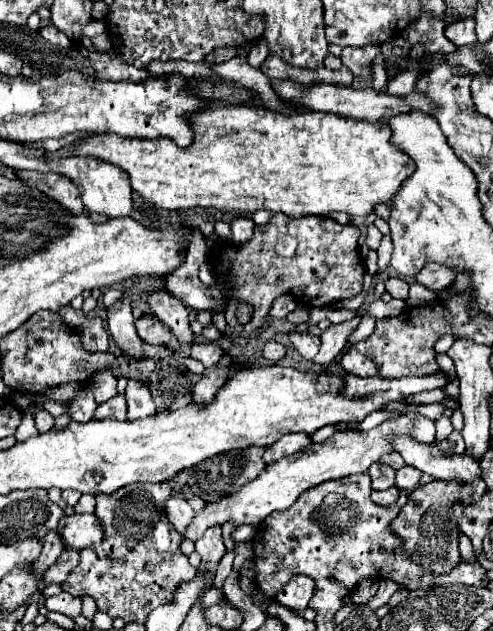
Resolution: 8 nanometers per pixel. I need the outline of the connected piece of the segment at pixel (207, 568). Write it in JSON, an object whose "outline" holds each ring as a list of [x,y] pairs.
{"outline":[[[210,527],[196,543],[198,543],[196,553],[202,557],[202,563],[198,567],[198,575],[204,575],[206,589],[210,589],[212,577],[216,575],[216,567],[218,567],[220,559],[226,555],[226,547],[222,541],[222,529]]]}

